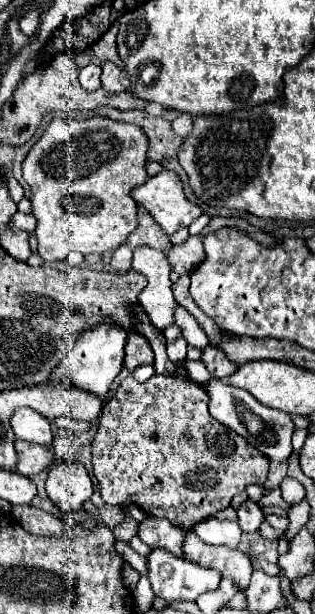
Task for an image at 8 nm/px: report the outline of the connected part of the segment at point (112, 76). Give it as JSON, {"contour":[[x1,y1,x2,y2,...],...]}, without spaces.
{"contour":[[105,63,103,65,103,75,101,75,101,81,103,81,103,87,111,93,121,93,123,91,123,85,119,81,119,69,117,65,111,65,111,63]]}

